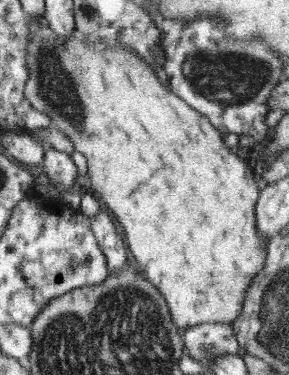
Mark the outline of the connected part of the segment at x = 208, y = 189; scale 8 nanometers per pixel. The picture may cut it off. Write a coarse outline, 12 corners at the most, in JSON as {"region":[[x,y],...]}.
{"region":[[30,21],[34,109],[178,327],[232,325],[260,189],[122,44]]}

